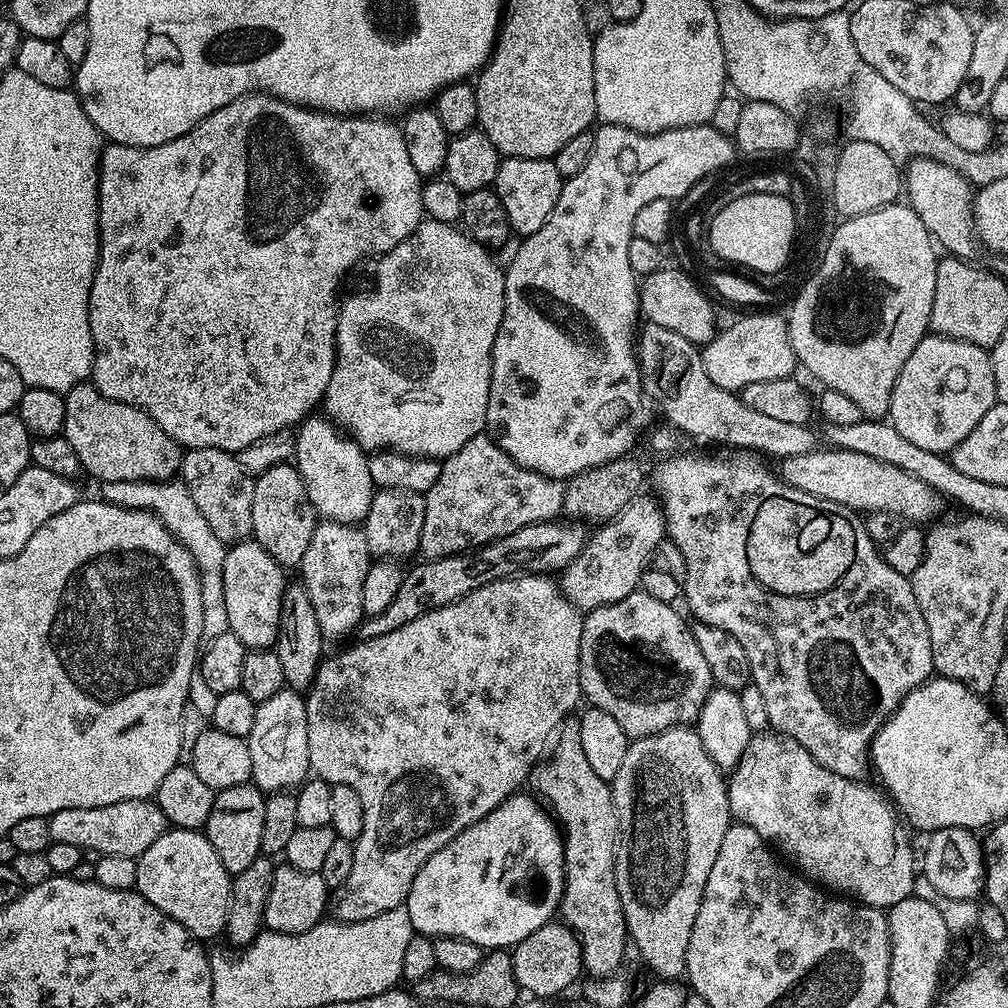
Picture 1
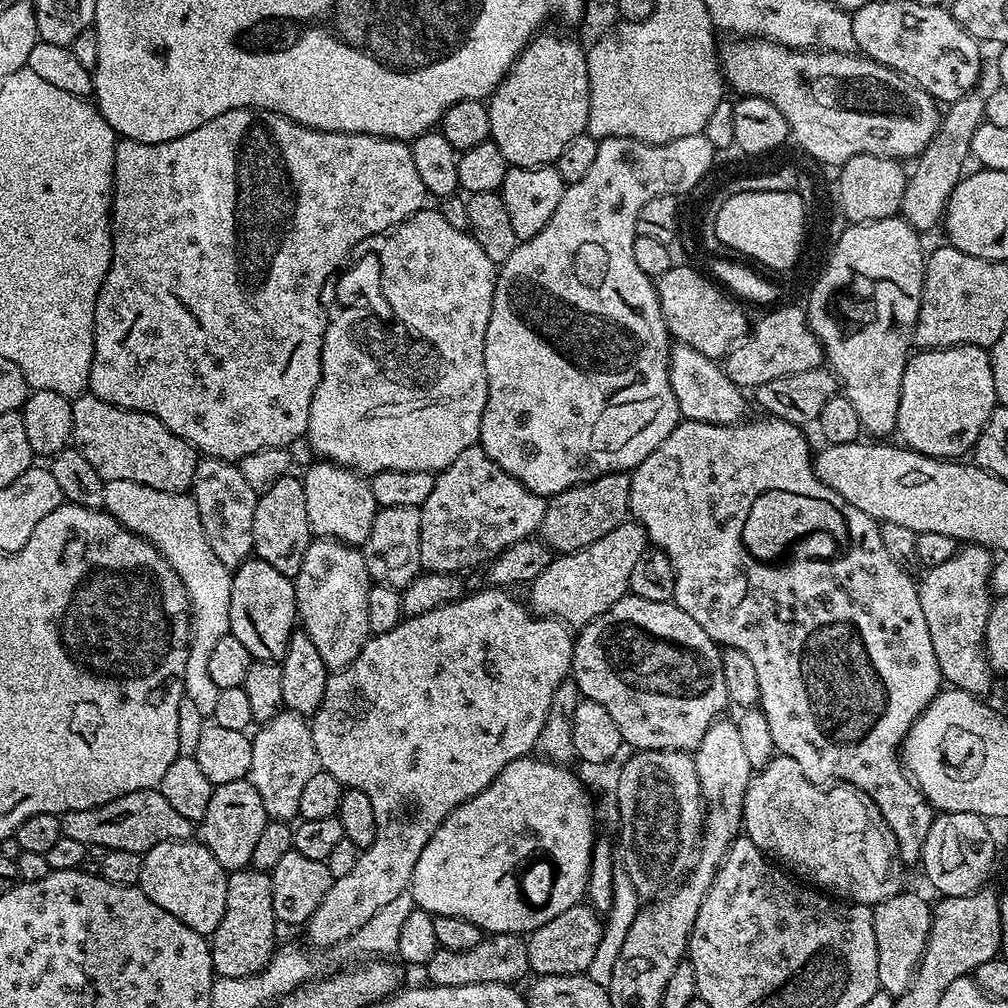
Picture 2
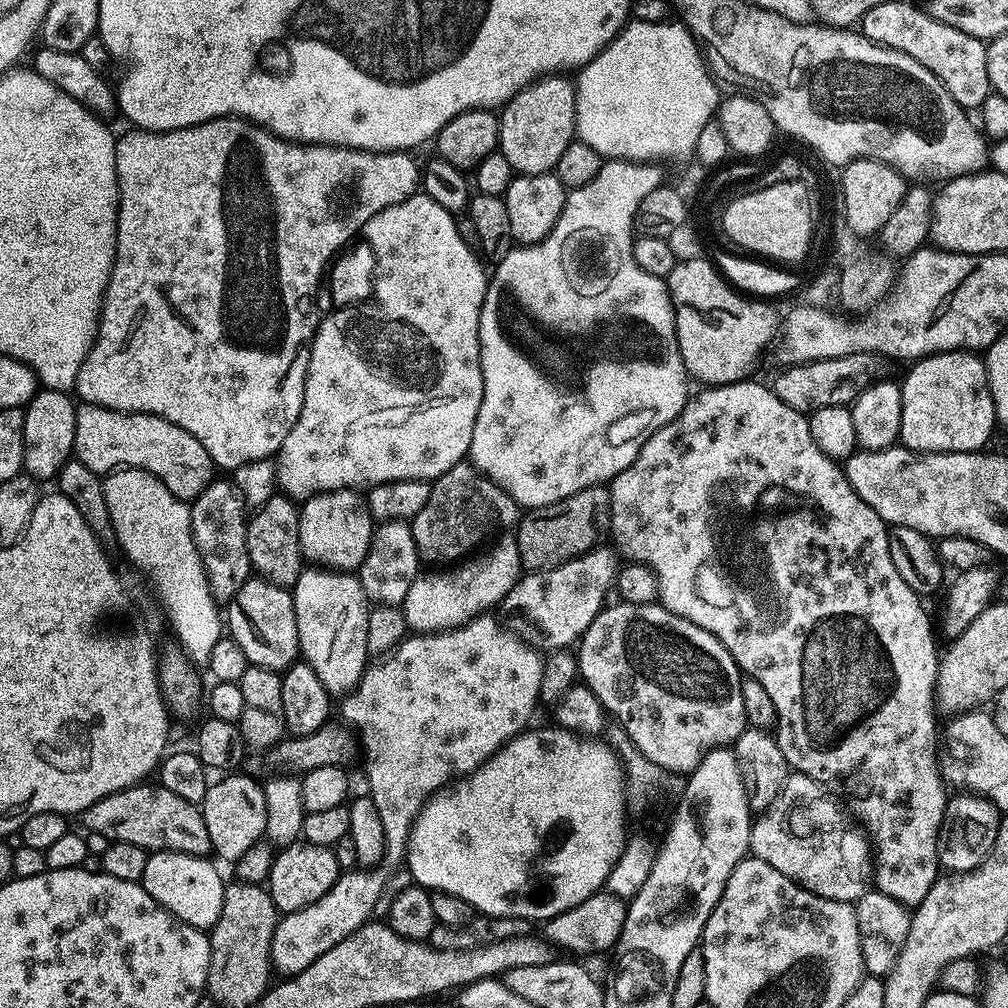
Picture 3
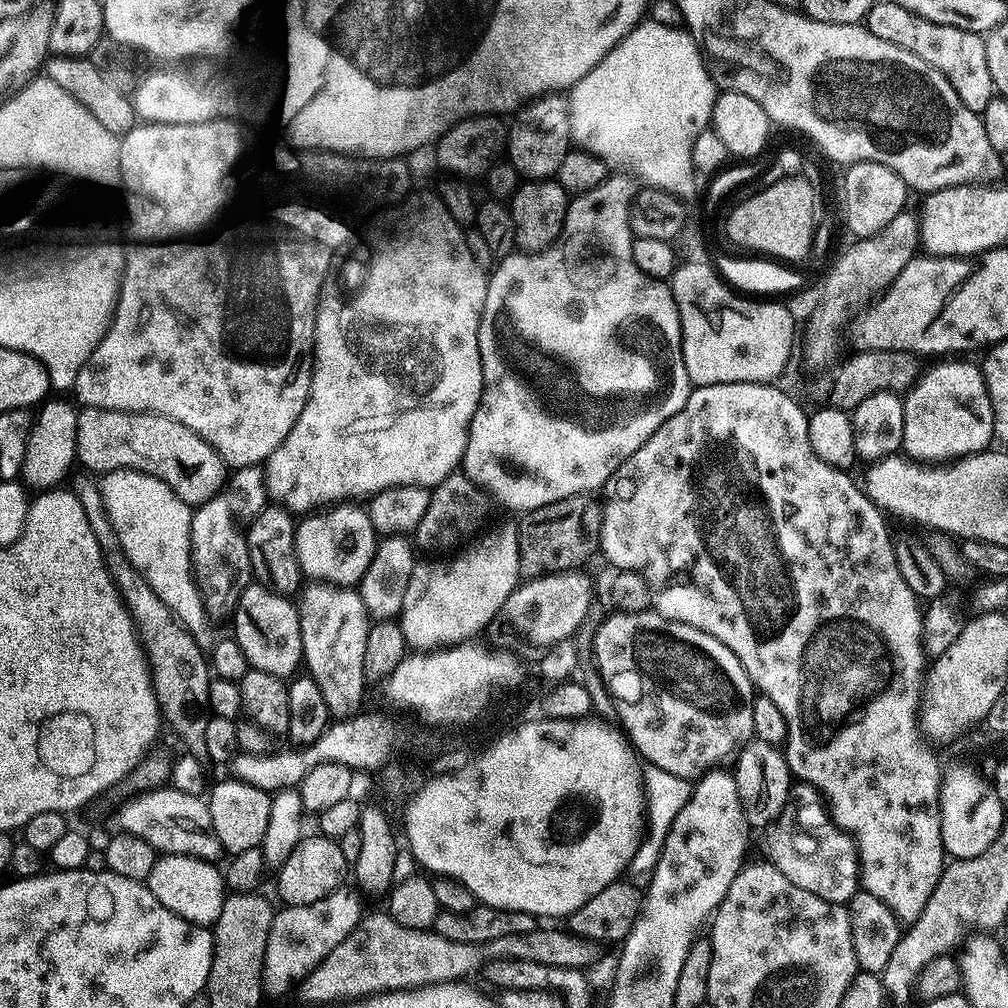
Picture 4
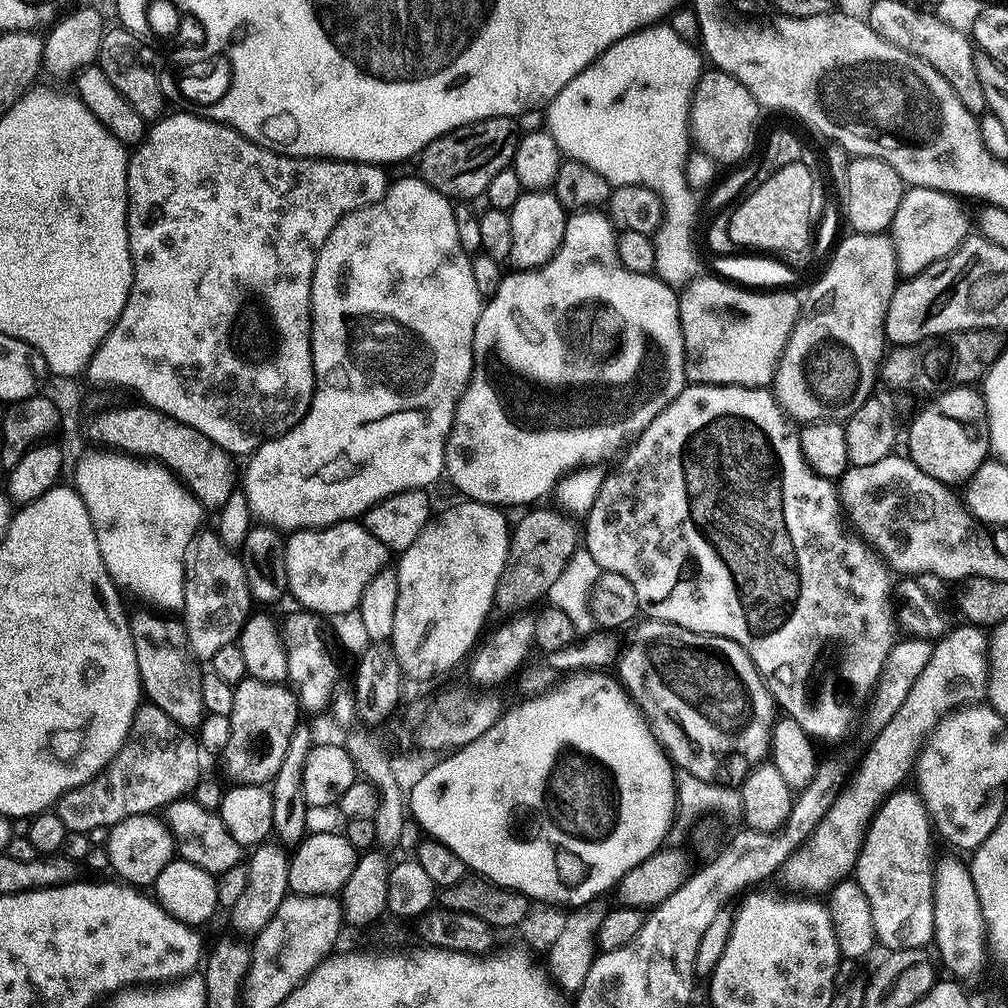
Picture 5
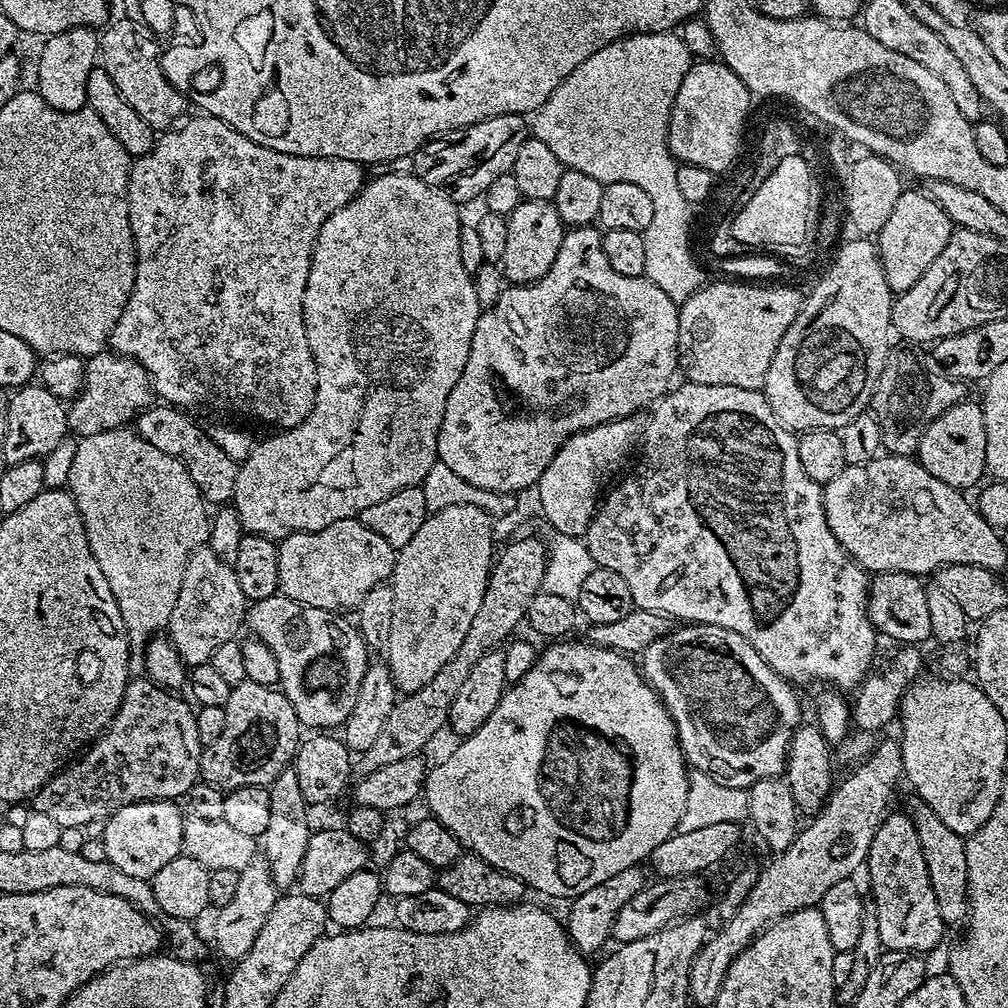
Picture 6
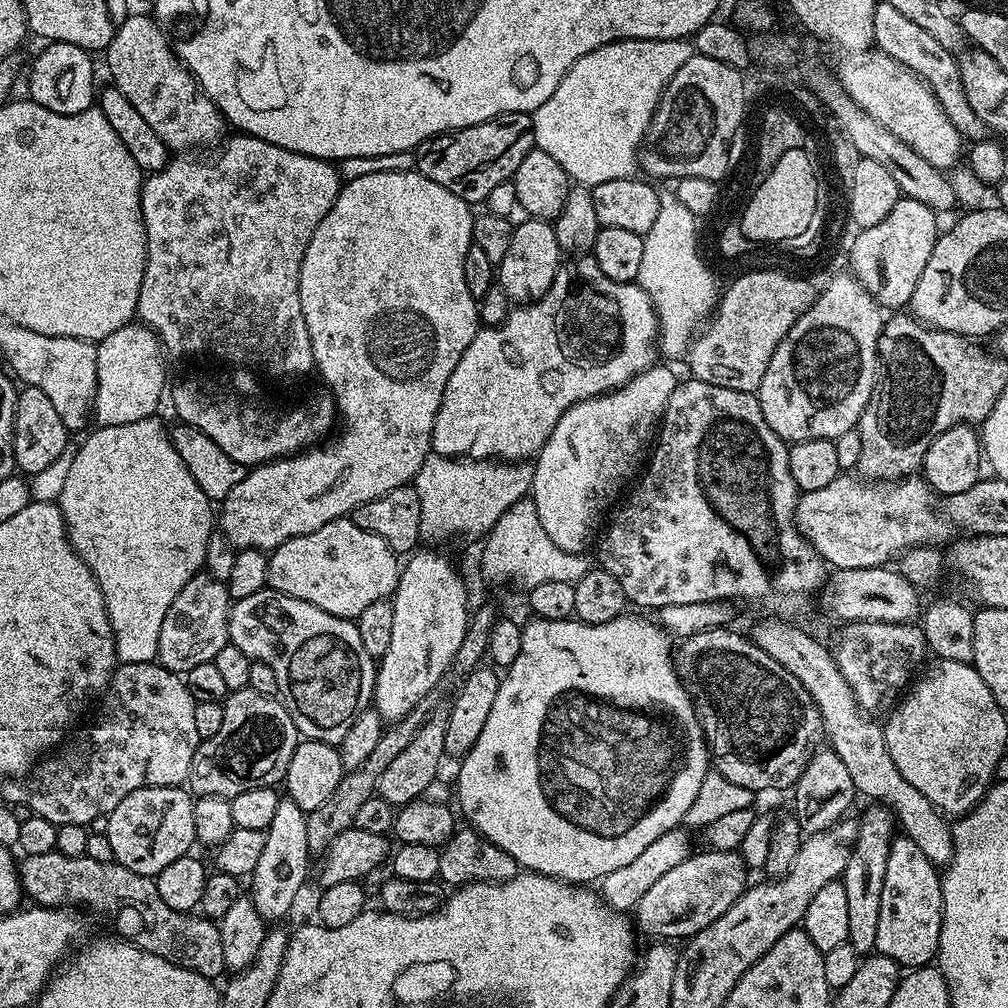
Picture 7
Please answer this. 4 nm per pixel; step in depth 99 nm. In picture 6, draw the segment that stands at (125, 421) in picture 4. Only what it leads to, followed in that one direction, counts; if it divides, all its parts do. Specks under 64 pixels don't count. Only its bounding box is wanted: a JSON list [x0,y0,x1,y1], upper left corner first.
[134,402,238,506]

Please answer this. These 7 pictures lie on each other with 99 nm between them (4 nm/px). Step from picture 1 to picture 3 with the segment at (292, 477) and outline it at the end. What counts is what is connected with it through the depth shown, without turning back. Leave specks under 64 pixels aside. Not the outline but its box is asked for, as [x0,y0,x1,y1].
[246,494,306,588]

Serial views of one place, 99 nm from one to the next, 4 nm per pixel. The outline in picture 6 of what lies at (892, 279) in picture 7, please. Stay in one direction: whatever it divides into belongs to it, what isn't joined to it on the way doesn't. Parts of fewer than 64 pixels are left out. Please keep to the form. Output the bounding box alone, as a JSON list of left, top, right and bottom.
[878,191,954,292]

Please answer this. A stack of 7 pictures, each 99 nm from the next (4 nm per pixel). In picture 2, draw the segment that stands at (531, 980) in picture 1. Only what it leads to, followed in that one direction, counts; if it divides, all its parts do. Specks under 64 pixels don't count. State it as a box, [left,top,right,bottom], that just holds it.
[527,902,603,977]

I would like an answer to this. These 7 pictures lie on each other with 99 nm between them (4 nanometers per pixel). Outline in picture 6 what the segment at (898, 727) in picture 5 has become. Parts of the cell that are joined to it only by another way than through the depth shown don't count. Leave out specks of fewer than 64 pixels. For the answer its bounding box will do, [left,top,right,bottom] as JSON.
[688,739,904,1005]

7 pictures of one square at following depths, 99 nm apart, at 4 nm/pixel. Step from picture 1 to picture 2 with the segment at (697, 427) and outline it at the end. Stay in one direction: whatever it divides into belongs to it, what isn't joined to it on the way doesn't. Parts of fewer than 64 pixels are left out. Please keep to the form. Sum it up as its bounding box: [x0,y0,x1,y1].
[668,343,748,424]

